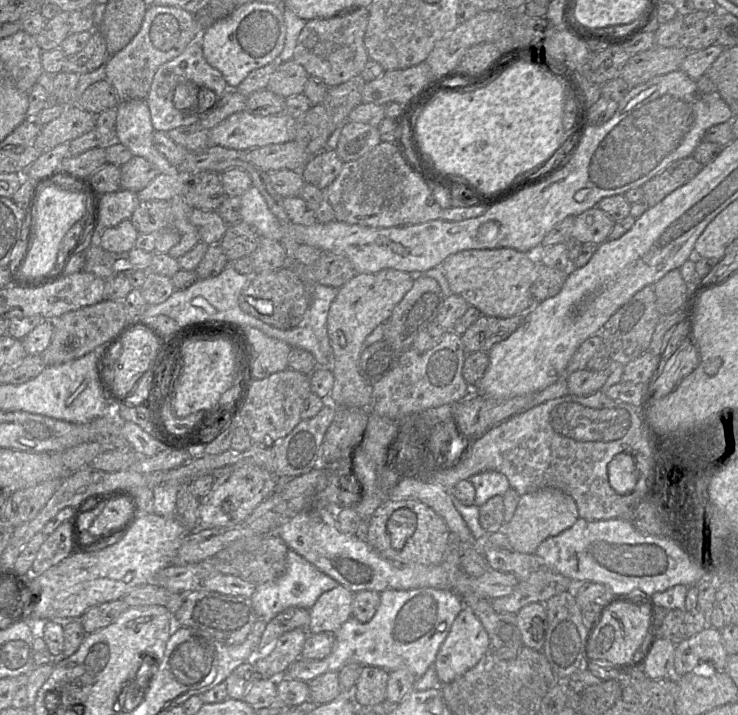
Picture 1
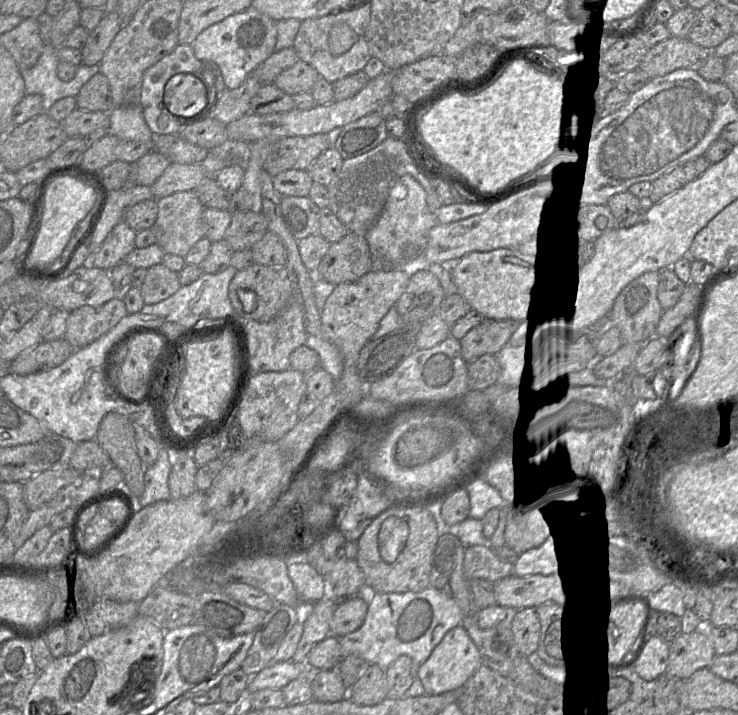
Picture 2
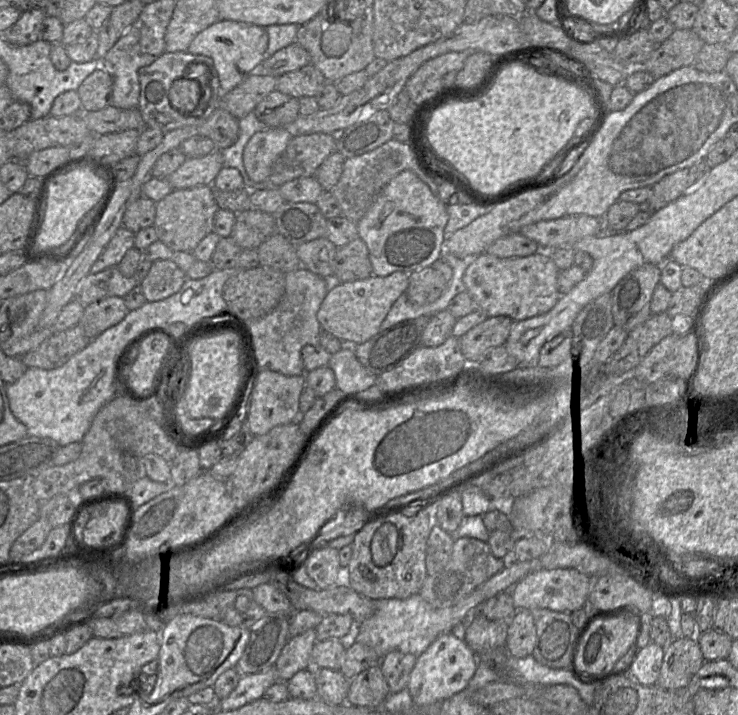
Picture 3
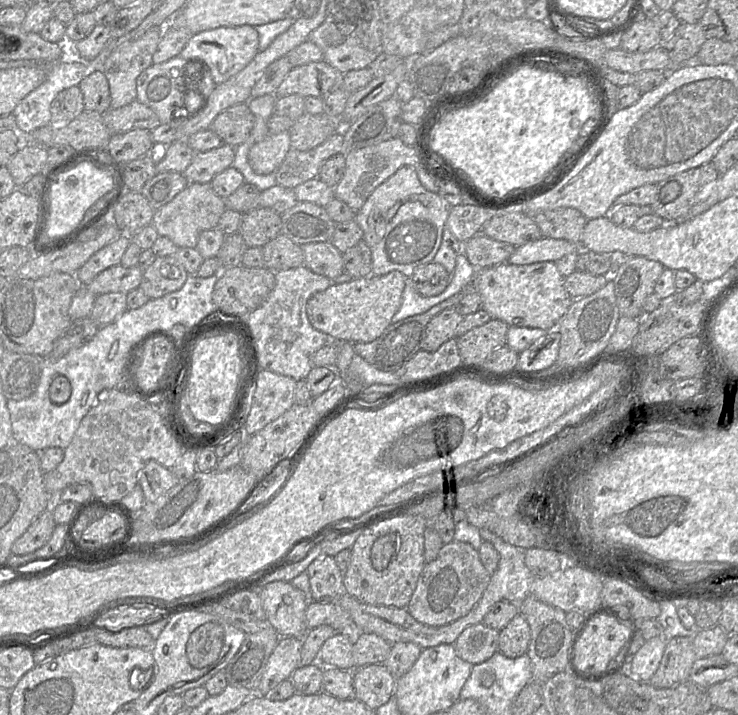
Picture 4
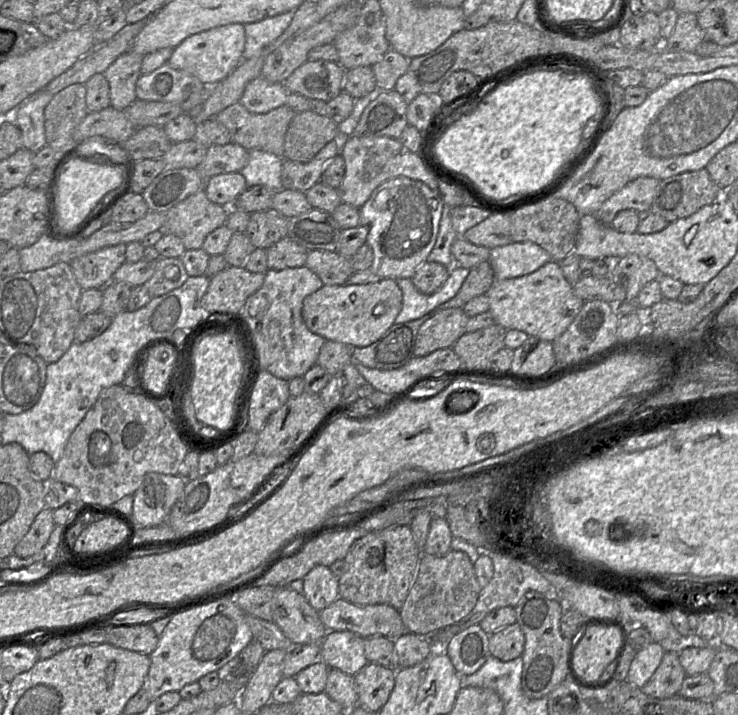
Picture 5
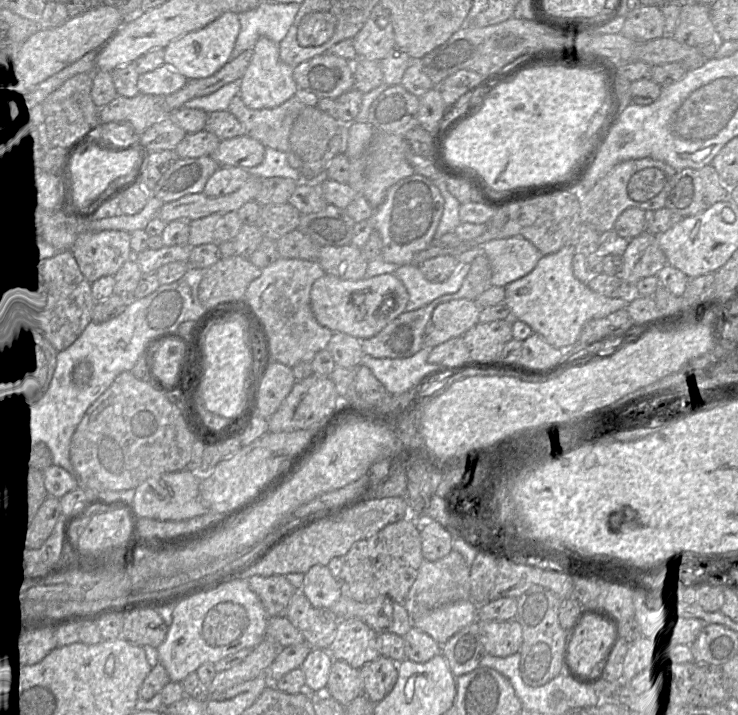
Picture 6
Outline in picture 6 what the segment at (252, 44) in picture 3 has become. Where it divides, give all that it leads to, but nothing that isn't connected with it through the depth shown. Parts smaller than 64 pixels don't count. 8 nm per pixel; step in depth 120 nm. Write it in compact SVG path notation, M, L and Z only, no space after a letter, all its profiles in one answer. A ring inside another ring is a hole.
M226 12L207 26L172 41L164 49L164 64L170 65L188 80L207 78L228 61L240 30L238 14Z

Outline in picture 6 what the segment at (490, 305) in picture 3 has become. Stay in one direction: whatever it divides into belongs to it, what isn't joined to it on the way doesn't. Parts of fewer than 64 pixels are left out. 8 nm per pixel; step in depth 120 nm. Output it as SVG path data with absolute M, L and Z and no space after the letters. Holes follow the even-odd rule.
M567 244L555 253L543 255L530 273L505 286L505 298L502 301L509 307L511 319L526 323L533 333L558 349L569 349L578 344L586 322L626 309L629 304L623 299L594 292L575 277L572 260L577 250L575 245Z

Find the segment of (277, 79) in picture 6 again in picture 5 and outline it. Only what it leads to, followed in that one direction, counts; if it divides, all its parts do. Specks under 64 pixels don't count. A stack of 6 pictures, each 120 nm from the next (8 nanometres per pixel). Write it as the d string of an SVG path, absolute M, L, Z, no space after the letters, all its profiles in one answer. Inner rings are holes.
M260 75L247 84L239 102L250 112L262 114L285 105L289 93L284 83L273 83Z

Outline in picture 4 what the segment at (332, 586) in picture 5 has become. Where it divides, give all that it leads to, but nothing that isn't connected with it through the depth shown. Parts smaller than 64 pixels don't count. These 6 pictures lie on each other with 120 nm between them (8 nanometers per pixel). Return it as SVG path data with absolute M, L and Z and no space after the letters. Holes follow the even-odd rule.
M321 556L306 570L309 576L310 599L316 602L332 601L343 593L344 574L333 556Z

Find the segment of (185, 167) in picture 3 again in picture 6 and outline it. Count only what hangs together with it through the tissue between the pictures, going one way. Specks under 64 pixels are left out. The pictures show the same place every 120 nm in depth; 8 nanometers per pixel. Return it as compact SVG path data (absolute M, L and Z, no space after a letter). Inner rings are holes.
M241 135L221 140L211 157L220 167L240 167L249 170L263 161L265 150L265 146L259 141Z

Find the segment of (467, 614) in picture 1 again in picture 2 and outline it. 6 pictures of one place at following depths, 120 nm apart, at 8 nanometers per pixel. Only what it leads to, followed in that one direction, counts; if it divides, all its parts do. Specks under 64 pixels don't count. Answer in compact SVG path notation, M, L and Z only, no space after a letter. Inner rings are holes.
M460 624L446 633L431 655L419 665L417 676L426 695L439 695L461 688L481 664L482 658L478 647Z

